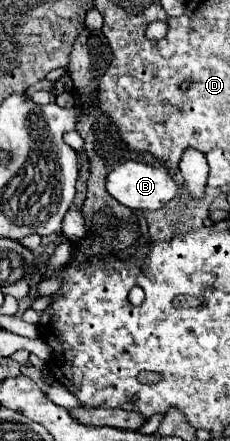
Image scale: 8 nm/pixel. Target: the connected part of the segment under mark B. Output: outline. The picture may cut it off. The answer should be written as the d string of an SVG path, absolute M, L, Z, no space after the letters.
M127 161L119 167L115 167L107 175L107 191L121 205L125 205L133 211L155 211L155 209L161 209L167 201L171 201L179 193L179 187L165 167L147 165L147 163L139 163L139 161Z

